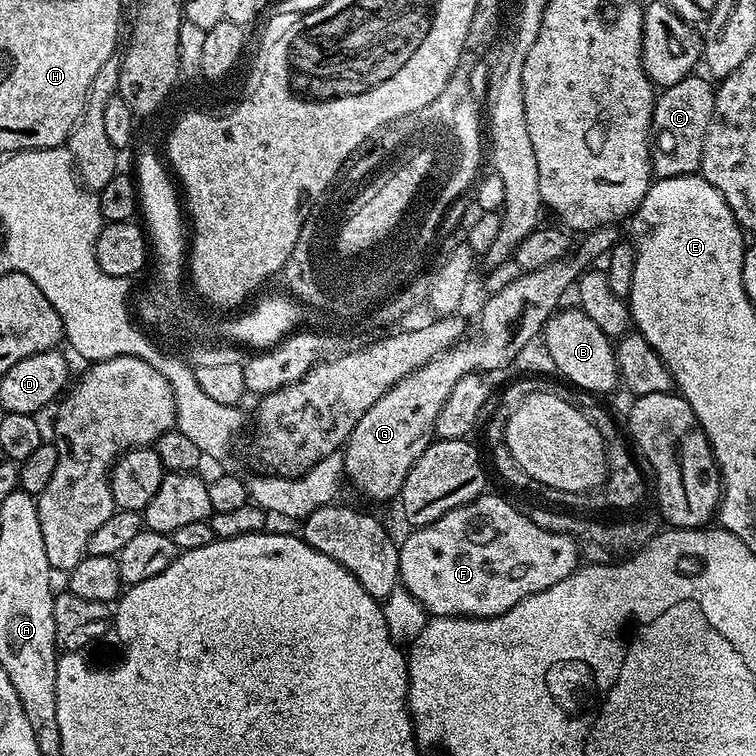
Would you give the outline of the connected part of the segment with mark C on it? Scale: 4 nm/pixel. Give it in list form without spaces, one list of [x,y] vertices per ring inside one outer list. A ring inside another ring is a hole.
[[[693,74],[682,78],[682,82],[674,82],[674,86],[663,89],[657,95],[650,137],[653,177],[665,180],[675,176],[691,176],[700,171],[702,150],[706,146],[716,97],[713,81],[701,76]]]

